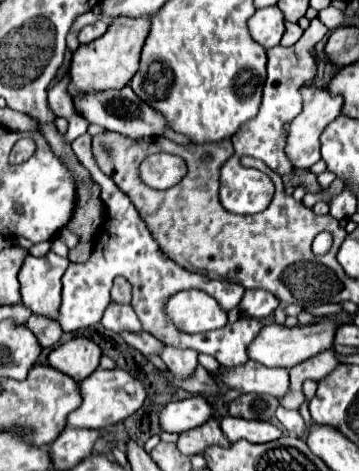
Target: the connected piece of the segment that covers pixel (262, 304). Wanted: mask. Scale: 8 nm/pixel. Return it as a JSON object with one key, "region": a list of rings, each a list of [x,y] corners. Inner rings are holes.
{"region":[[[246,290],[238,304],[238,310],[248,318],[262,320],[262,318],[268,318],[278,304],[280,302],[266,290]]]}

